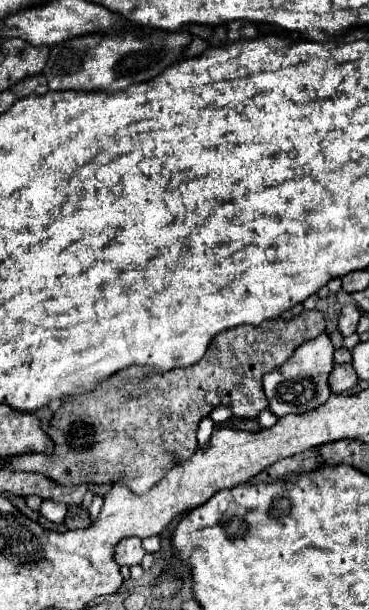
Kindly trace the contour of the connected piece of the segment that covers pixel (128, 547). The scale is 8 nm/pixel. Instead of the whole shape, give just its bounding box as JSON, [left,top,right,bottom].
[114,537,146,567]

